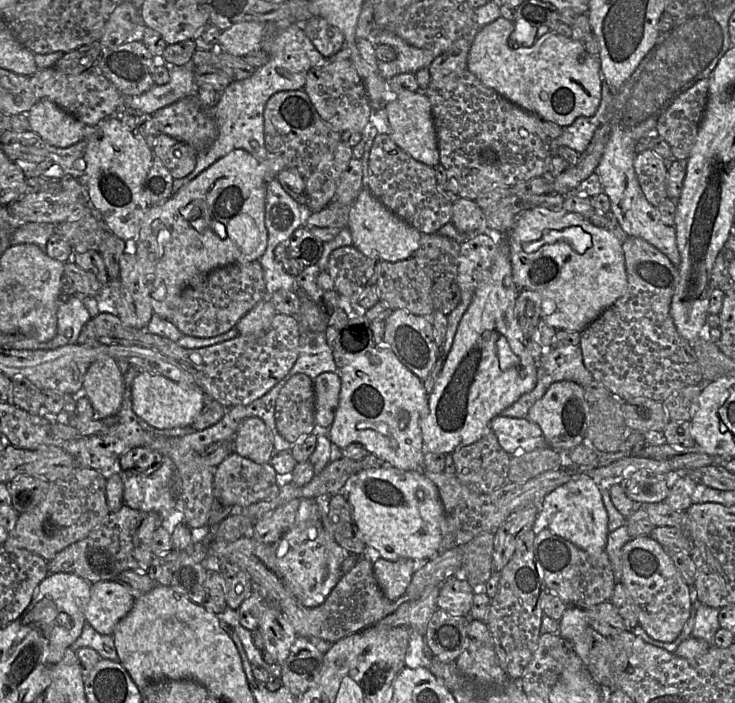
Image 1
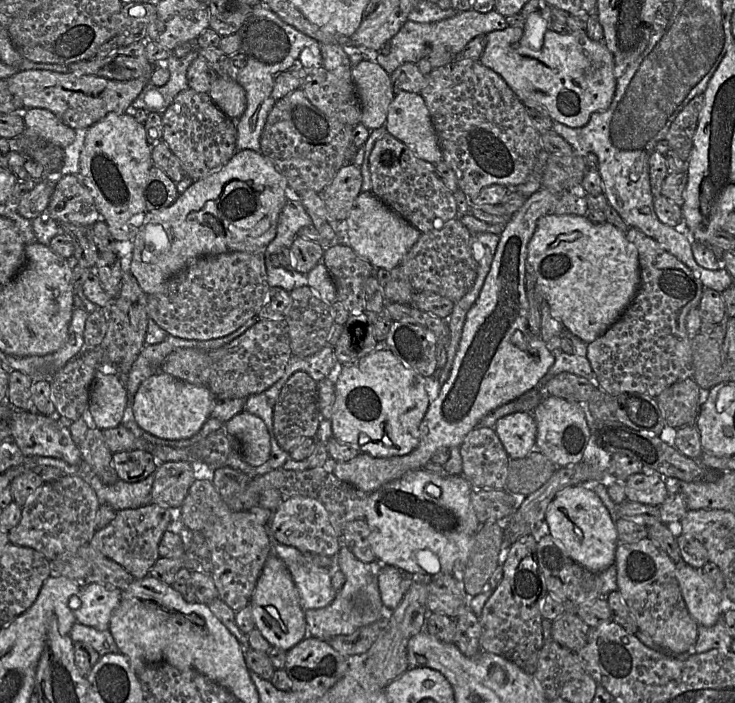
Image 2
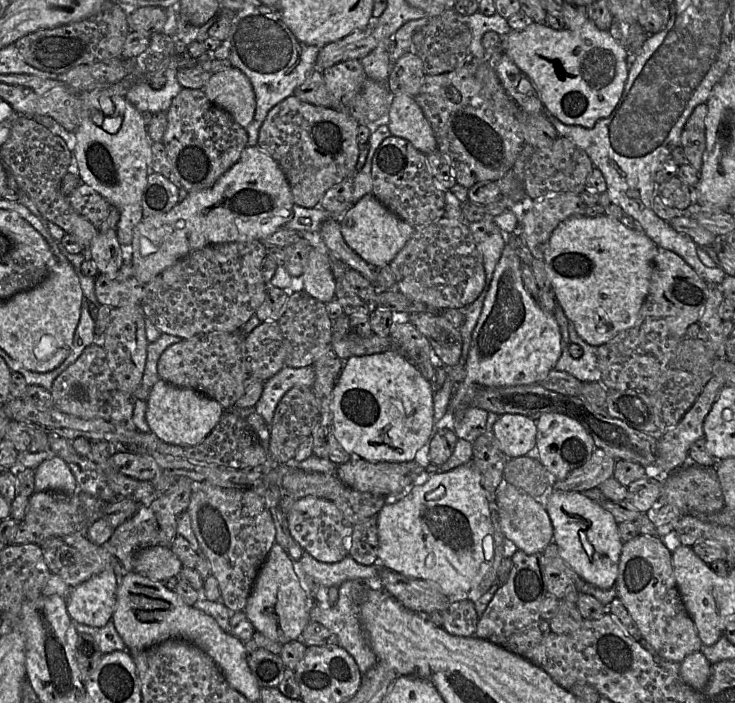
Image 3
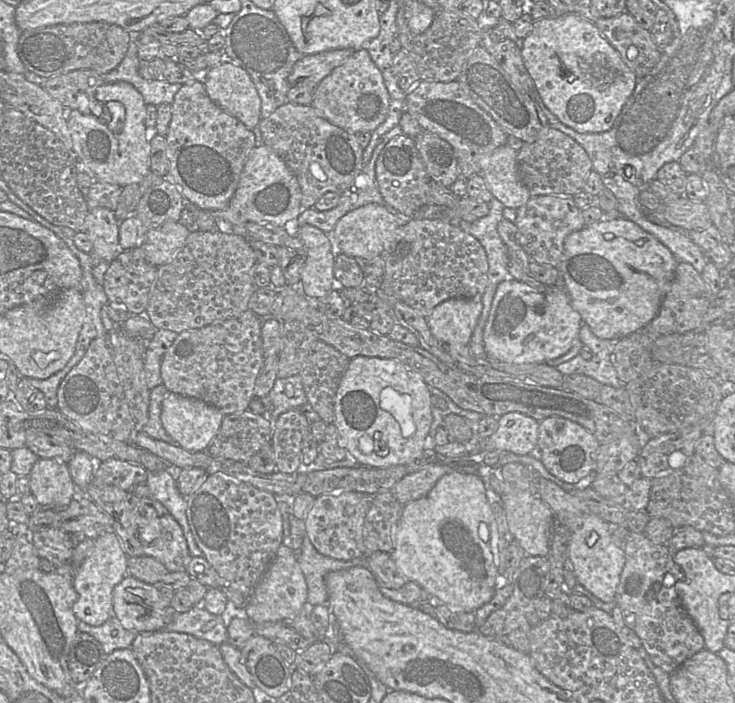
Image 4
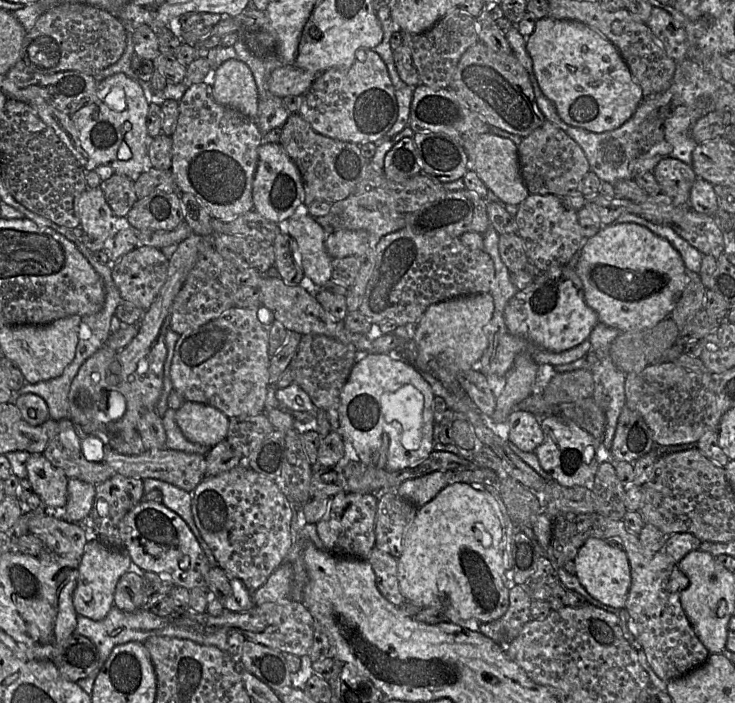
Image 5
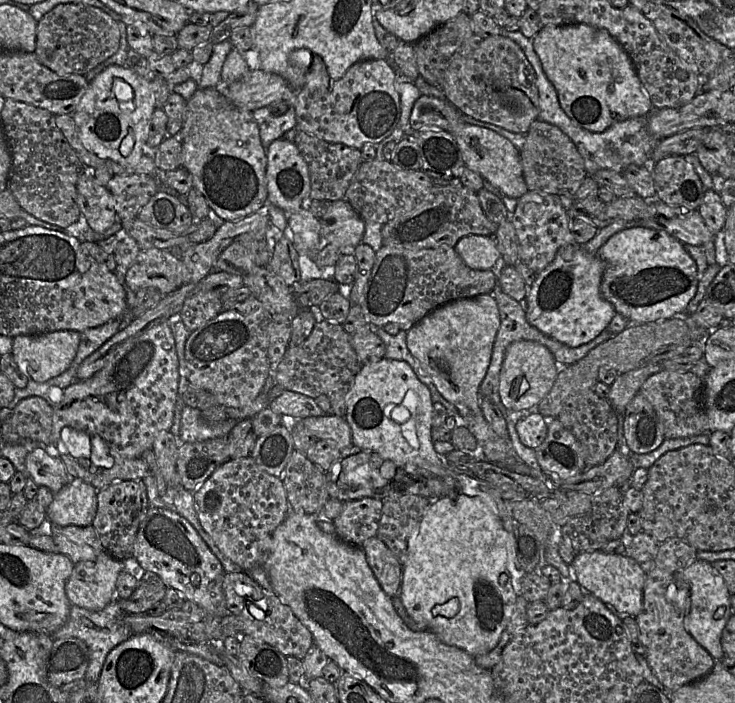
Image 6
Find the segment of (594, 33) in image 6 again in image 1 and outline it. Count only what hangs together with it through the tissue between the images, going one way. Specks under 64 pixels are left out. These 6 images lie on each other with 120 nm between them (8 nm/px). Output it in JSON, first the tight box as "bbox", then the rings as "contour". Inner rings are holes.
{"bbox":[467,16,603,127],"contour":[[[502,16],[480,28],[469,51],[467,70],[511,103],[561,127],[570,126],[579,117],[594,115],[602,96],[603,75],[599,57],[586,51],[584,41],[576,41],[556,32],[542,35],[532,46],[521,45],[517,42],[515,30],[515,23]]]}

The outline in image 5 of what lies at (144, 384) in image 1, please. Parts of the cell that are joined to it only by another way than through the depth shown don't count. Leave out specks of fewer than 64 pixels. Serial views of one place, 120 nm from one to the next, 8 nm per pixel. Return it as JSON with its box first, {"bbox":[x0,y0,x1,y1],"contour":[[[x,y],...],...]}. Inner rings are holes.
{"bbox":[175,400,229,447],"contour":[[[185,400],[176,410],[175,420],[187,439],[210,447],[225,440],[228,432],[229,418],[203,403]]]}

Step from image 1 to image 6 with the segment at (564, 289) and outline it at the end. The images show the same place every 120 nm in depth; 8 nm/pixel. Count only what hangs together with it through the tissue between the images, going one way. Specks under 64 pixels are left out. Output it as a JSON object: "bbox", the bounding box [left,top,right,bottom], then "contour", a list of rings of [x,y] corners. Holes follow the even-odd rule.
{"bbox":[598,227,697,323],"contour":[[[631,227],[612,235],[598,250],[605,270],[601,294],[630,323],[651,323],[682,314],[696,294],[697,265],[684,244],[665,231]]]}

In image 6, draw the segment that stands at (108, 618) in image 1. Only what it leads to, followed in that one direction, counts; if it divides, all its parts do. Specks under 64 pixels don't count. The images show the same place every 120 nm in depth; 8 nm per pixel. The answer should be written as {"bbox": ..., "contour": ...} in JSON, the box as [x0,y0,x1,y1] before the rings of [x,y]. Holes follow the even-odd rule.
{"bbox":[66,551,129,611],"contour":[[[103,551],[93,560],[83,560],[74,565],[66,582],[66,596],[72,605],[89,611],[100,611],[115,599],[119,574],[129,568]]]}

